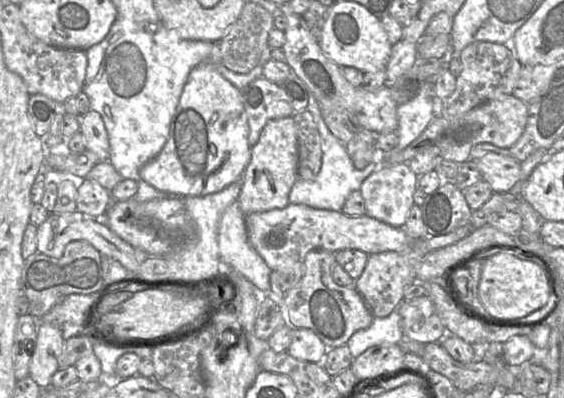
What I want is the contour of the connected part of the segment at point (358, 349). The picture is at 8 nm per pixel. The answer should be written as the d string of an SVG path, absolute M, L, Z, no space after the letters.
M397 307L387 317L373 317L371 325L356 331L346 345L352 357L357 358L372 346L396 345L403 338L402 318Z

